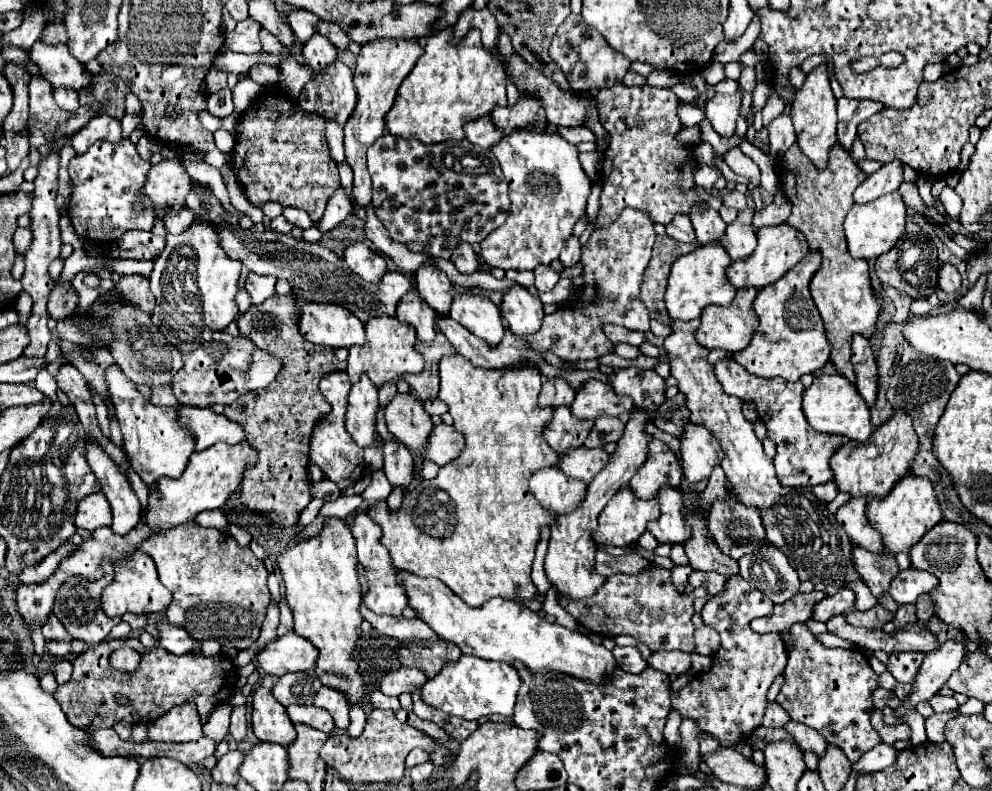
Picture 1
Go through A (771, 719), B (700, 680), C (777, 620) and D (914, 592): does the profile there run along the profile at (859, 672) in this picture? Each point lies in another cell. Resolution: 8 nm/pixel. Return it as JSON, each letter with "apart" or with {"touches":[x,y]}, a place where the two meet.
{"A":{"touches":[784,709]},"B":{"touches":[786,662]},"C":{"touches":[793,624]},"D":"apart"}

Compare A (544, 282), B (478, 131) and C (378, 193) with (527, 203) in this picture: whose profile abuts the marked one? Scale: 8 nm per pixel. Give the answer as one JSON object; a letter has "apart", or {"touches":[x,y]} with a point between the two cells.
{"A":{"touches":[541,264]},"B":{"touches":[496,143]},"C":{"touches":[508,195]}}

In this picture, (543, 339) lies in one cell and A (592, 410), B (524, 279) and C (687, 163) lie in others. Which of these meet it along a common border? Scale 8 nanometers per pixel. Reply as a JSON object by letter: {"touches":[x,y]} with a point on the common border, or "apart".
{"A":"apart","B":"apart","C":{"touches":[629,208]}}

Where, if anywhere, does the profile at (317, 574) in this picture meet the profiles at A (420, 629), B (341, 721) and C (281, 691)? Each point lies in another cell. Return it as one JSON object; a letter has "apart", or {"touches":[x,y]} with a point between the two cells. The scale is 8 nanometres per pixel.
{"A":{"touches":[361,613]},"B":{"touches":[339,692]},"C":{"touches":[317,677]}}

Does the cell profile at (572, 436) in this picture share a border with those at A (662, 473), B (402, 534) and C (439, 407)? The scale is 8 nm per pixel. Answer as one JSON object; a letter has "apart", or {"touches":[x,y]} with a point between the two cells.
{"A":"apart","B":{"touches":[546,438]},"C":"apart"}

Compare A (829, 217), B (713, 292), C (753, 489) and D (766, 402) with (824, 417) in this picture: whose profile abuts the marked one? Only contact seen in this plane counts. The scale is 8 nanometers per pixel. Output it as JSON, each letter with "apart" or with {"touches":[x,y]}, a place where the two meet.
{"A":{"touches":[846,378]},"B":"apart","C":"apart","D":{"touches":[812,426]}}

